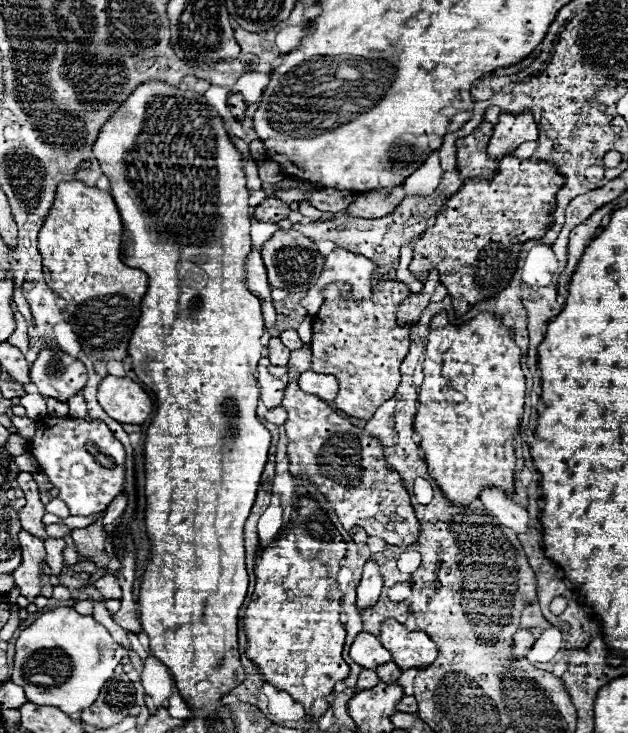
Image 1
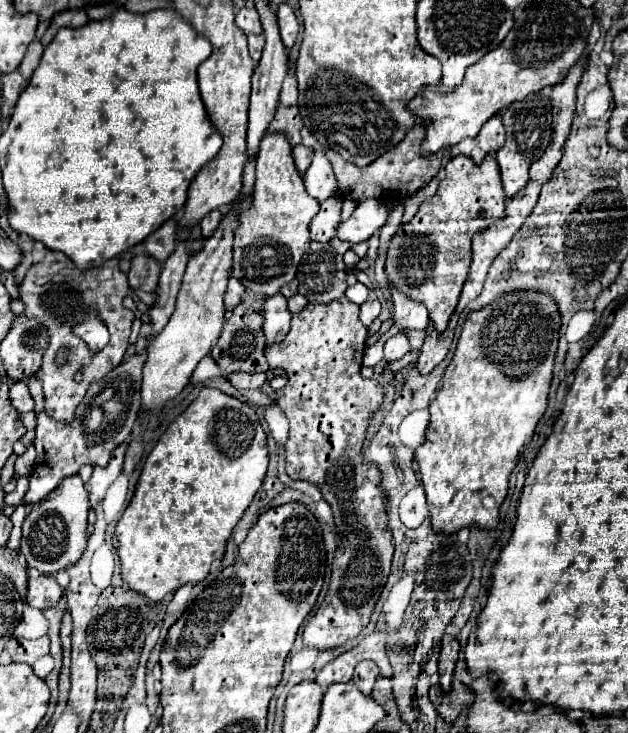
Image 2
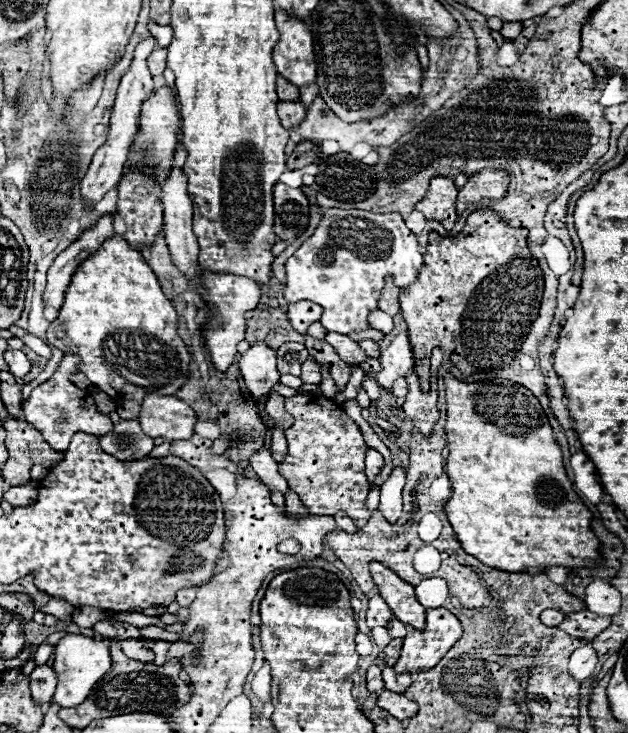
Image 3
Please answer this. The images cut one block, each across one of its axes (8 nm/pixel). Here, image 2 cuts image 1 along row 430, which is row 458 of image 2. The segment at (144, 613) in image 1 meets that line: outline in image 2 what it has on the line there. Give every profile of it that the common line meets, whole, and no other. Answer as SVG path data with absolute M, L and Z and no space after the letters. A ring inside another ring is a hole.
M202 388L198 398L168 426L146 458L136 492L116 524L113 540L118 541L116 552L122 562L122 580L150 600L162 600L188 582L202 582L210 572L210 564L224 556L232 528L262 486L266 468L266 432L256 412L238 398L214 388Z

